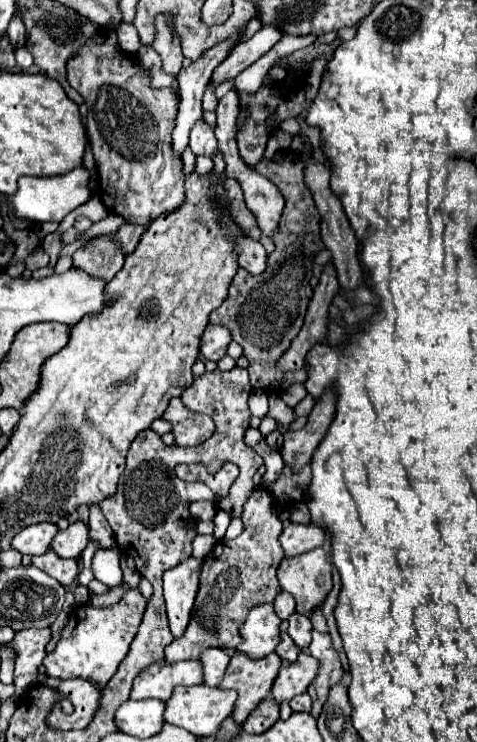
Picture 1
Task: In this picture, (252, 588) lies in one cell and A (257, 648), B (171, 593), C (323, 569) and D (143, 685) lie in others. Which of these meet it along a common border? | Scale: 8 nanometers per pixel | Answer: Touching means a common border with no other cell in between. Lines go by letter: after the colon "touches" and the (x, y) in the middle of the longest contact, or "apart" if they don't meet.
A: touches (245, 621)
B: touches (193, 603)
C: touches (276, 573)
D: touches (180, 660)

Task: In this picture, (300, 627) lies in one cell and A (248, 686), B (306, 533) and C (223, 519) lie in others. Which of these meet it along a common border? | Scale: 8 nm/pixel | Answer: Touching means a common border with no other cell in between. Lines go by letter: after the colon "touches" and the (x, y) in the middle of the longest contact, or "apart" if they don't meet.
A: apart
B: apart
C: apart

